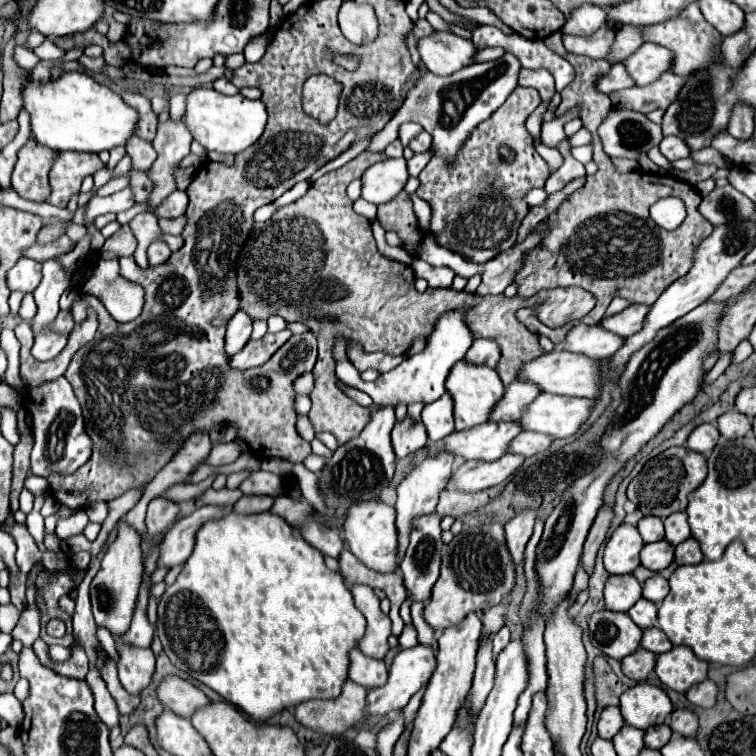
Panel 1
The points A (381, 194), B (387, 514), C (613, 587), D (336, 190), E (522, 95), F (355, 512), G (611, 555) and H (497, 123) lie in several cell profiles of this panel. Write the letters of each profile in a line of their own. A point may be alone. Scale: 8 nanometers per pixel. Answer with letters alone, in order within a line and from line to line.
A
B F
C
D
E H
G

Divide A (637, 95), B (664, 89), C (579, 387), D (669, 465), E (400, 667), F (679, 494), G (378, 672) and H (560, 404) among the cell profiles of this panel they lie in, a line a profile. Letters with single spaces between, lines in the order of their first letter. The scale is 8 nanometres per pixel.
A B
C
D F
E
G
H

